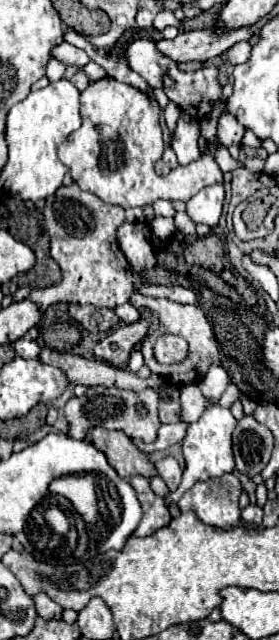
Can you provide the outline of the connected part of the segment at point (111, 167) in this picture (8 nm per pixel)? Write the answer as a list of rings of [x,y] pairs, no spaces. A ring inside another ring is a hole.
[[[103,77],[95,83],[91,83],[83,93],[81,93],[81,127],[73,131],[65,143],[59,147],[59,159],[69,167],[69,173],[73,181],[89,193],[95,193],[99,199],[111,205],[121,205],[121,207],[145,207],[151,205],[157,199],[169,201],[180,200],[187,202],[197,194],[203,187],[213,185],[223,181],[223,173],[219,171],[217,163],[213,161],[211,153],[205,151],[197,161],[191,165],[181,167],[179,171],[171,171],[169,177],[159,177],[153,169],[156,158],[163,154],[165,145],[163,141],[162,129],[159,127],[159,105],[151,103],[145,93],[133,89],[127,83],[121,83],[113,77]]]

